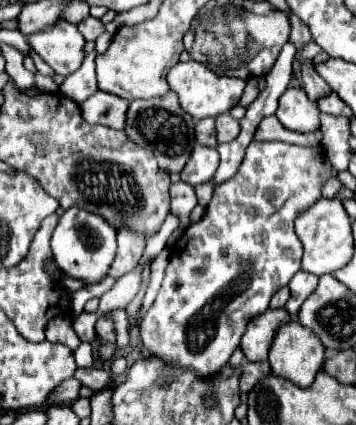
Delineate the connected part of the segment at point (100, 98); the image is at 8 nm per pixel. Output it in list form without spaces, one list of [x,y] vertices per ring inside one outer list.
[[[95,92],[89,100],[81,104],[83,118],[89,124],[103,124],[113,130],[123,130],[125,128],[125,114],[127,114],[129,102],[123,98],[117,98],[113,94],[105,92]]]

